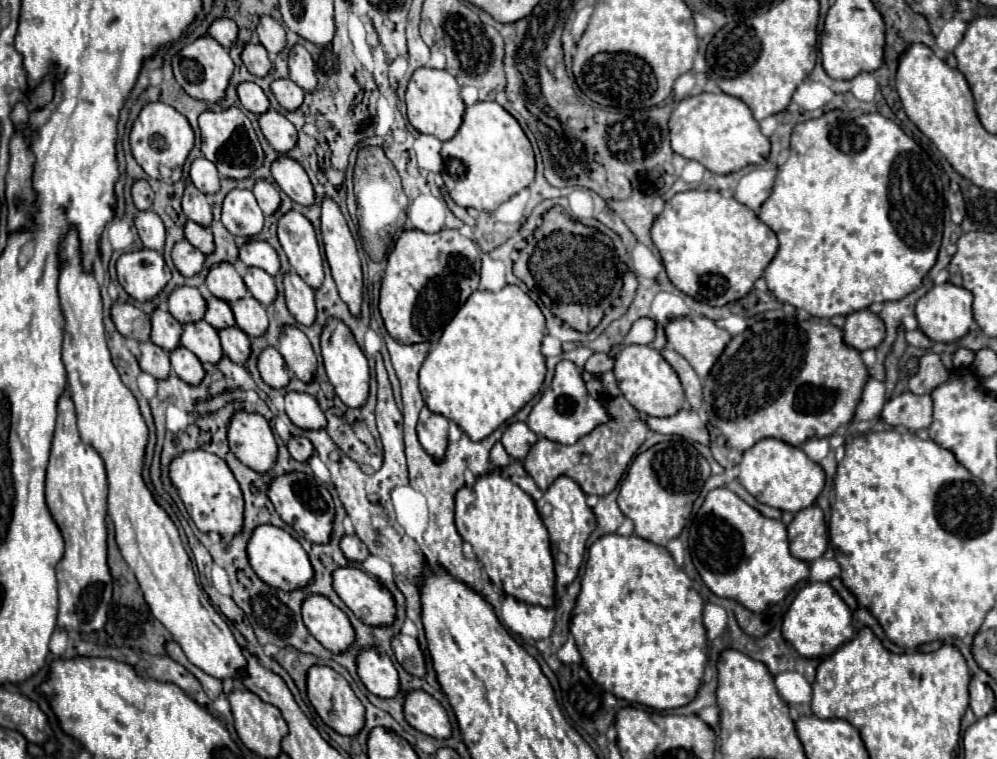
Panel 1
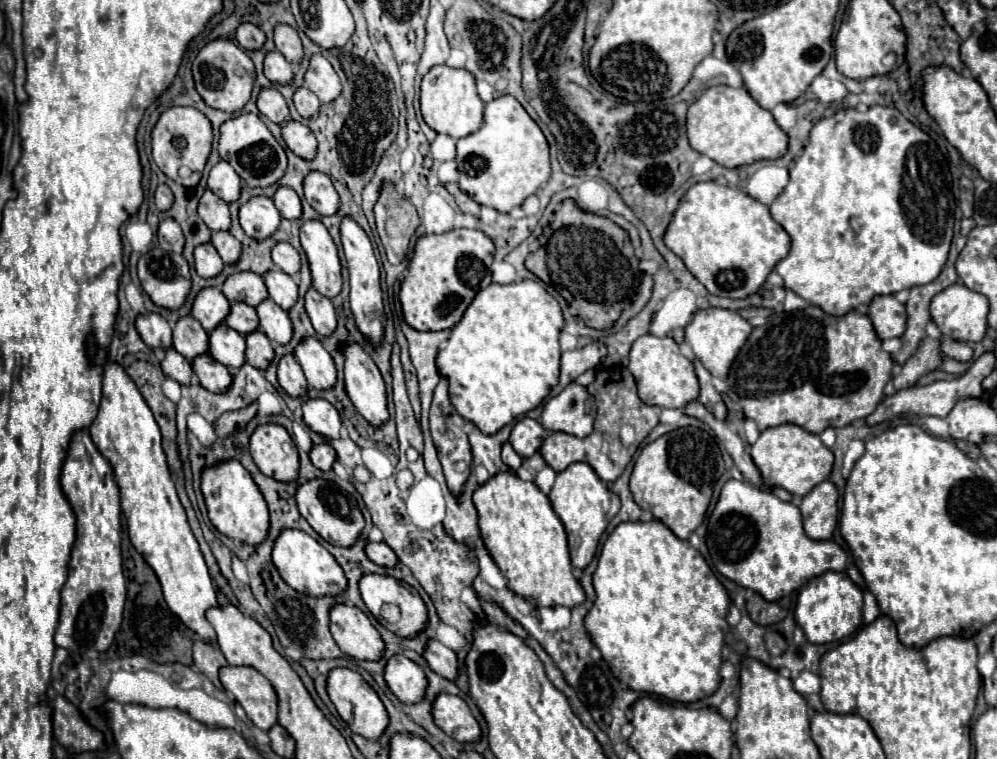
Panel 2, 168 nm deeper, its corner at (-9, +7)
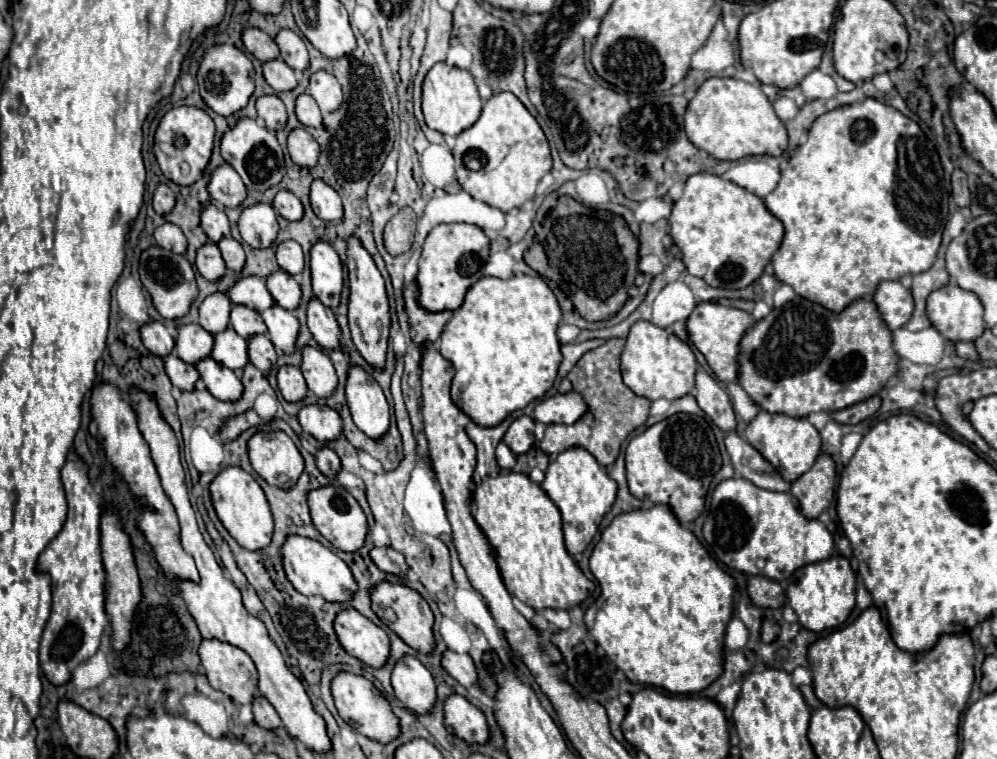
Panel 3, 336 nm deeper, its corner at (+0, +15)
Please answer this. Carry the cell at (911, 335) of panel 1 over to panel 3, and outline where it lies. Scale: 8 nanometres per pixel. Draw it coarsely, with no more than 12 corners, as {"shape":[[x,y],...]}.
{"shape":[[958,342],[956,352],[964,360],[978,362],[980,354],[972,342]]}

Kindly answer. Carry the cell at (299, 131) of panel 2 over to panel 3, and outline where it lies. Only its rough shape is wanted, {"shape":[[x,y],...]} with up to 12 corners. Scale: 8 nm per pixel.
{"shape":[[304,128],[288,136],[288,152],[298,166],[314,168],[320,146]]}

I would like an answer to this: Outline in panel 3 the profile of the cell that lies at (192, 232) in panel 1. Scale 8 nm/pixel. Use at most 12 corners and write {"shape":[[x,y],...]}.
{"shape":[[234,238],[218,242],[228,270],[240,274],[246,254]]}

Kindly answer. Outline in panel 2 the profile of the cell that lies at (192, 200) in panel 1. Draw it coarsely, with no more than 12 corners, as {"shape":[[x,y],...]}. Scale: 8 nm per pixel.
{"shape":[[211,190],[199,200],[209,230],[229,230],[229,206]]}

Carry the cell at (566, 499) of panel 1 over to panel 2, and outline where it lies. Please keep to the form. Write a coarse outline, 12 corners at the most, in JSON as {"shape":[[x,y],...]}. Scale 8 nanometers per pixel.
{"shape":[[589,464],[557,474],[549,500],[583,570],[619,512]]}

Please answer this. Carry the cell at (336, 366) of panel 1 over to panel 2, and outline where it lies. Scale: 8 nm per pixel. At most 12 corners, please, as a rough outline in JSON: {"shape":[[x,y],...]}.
{"shape":[[361,344],[345,350],[345,392],[373,426],[387,418],[381,372]]}

